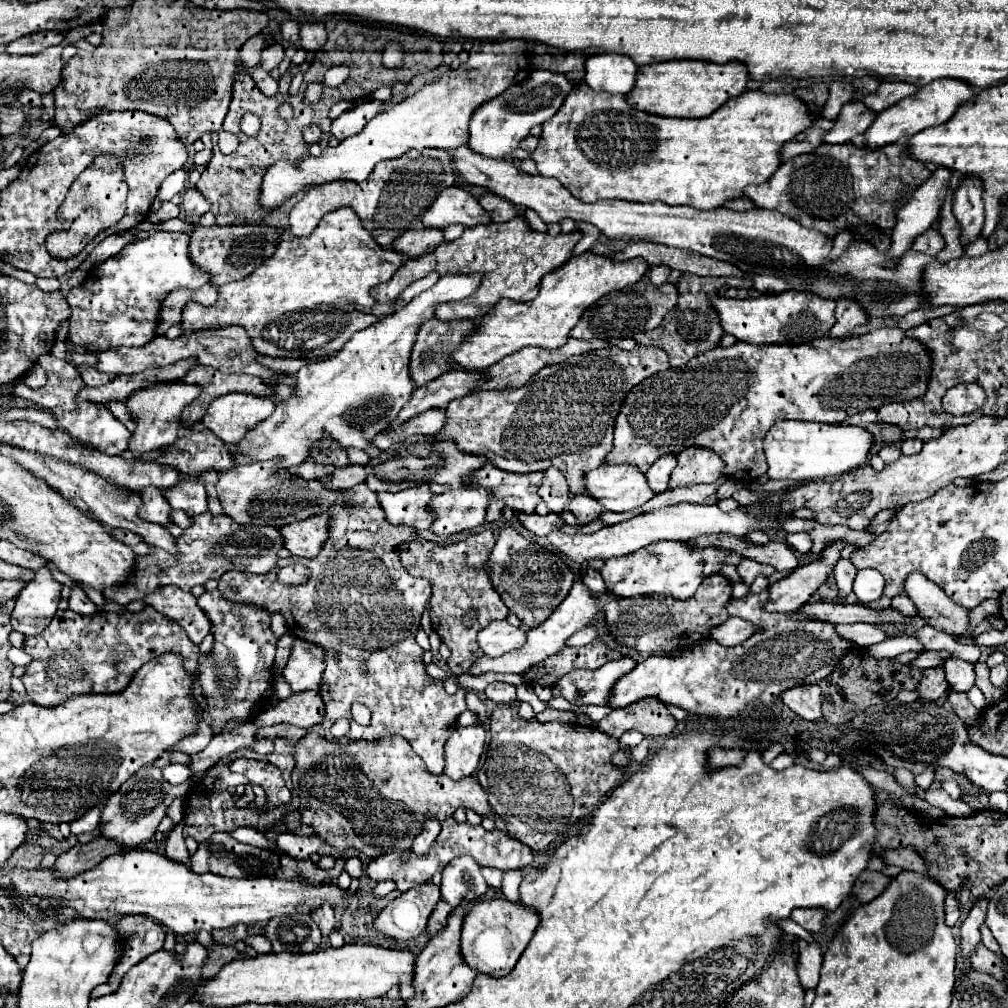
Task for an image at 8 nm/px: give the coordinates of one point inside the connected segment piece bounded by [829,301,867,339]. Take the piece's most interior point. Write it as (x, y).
(848, 316)

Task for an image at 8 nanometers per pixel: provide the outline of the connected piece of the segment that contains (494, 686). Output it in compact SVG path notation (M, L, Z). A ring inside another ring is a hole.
M491 683L483 693L489 701L499 705L509 705L515 701L515 687L509 683Z

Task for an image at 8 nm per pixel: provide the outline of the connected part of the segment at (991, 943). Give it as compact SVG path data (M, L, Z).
M983 925L983 927L981 927L981 943L983 943L987 949L991 949L991 951L999 953L999 943L995 941L995 937L991 935L991 931L989 931L989 927L987 927L987 925Z

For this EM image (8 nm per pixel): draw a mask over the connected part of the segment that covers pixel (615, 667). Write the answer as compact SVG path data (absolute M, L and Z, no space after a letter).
M623 657L613 663L605 663L601 669L595 671L583 671L577 669L573 673L567 673L557 681L553 687L553 695L565 697L573 705L607 705L613 695L615 683L633 671L637 661L633 657Z

